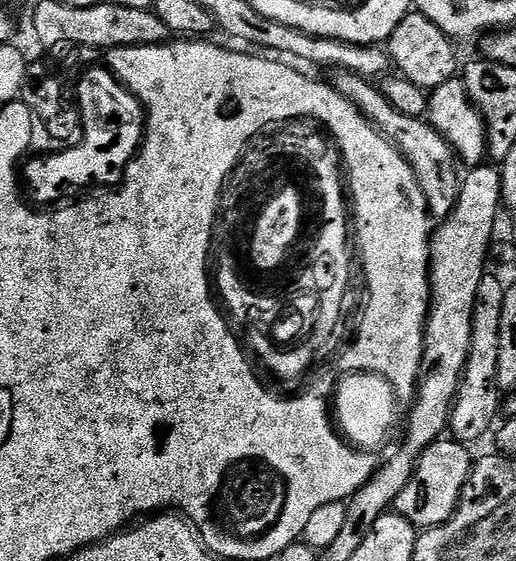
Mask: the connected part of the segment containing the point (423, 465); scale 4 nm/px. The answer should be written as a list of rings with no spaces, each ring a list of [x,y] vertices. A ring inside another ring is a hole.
[[[441,437],[431,443],[420,453],[406,489],[398,493],[394,504],[395,514],[406,517],[406,521],[410,521],[417,529],[436,527],[451,517],[460,503],[468,474],[472,471],[474,455],[468,451],[471,450],[465,444],[451,437]]]

